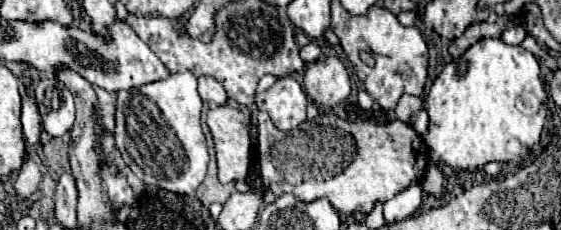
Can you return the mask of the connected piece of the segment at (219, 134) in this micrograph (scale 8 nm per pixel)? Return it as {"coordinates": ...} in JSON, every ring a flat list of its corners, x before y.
{"coordinates":[[220,105,208,111,206,123,214,137,220,183,246,179,248,167,250,167,250,145,252,145,250,143,250,117,244,115,236,105]]}

